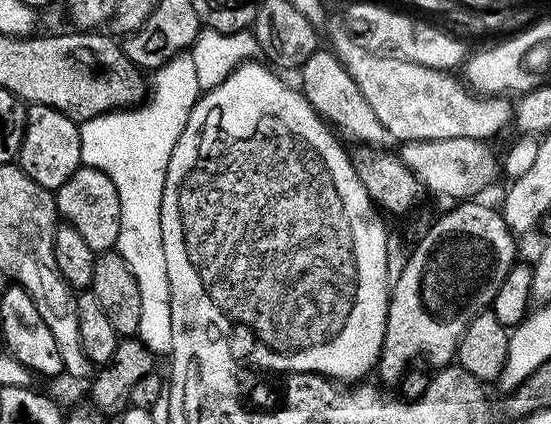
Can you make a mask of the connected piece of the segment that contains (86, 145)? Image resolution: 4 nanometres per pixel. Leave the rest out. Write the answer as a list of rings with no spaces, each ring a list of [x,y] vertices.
[[[187,53],[174,55],[152,75],[145,101],[85,120],[79,124],[79,132],[82,166],[105,173],[105,177],[113,181],[113,189],[117,189],[117,197],[121,201],[121,233],[117,237],[115,247],[125,265],[129,265],[137,281],[137,289],[141,289],[141,325],[137,337],[155,356],[167,357],[173,349],[173,321],[169,273],[165,269],[165,245],[161,241],[161,197],[165,193],[165,173],[169,169],[169,157],[173,157],[173,145],[177,145],[177,137],[181,137],[189,121],[189,113],[199,100],[201,88],[197,81],[197,69],[193,69],[193,61]]]

